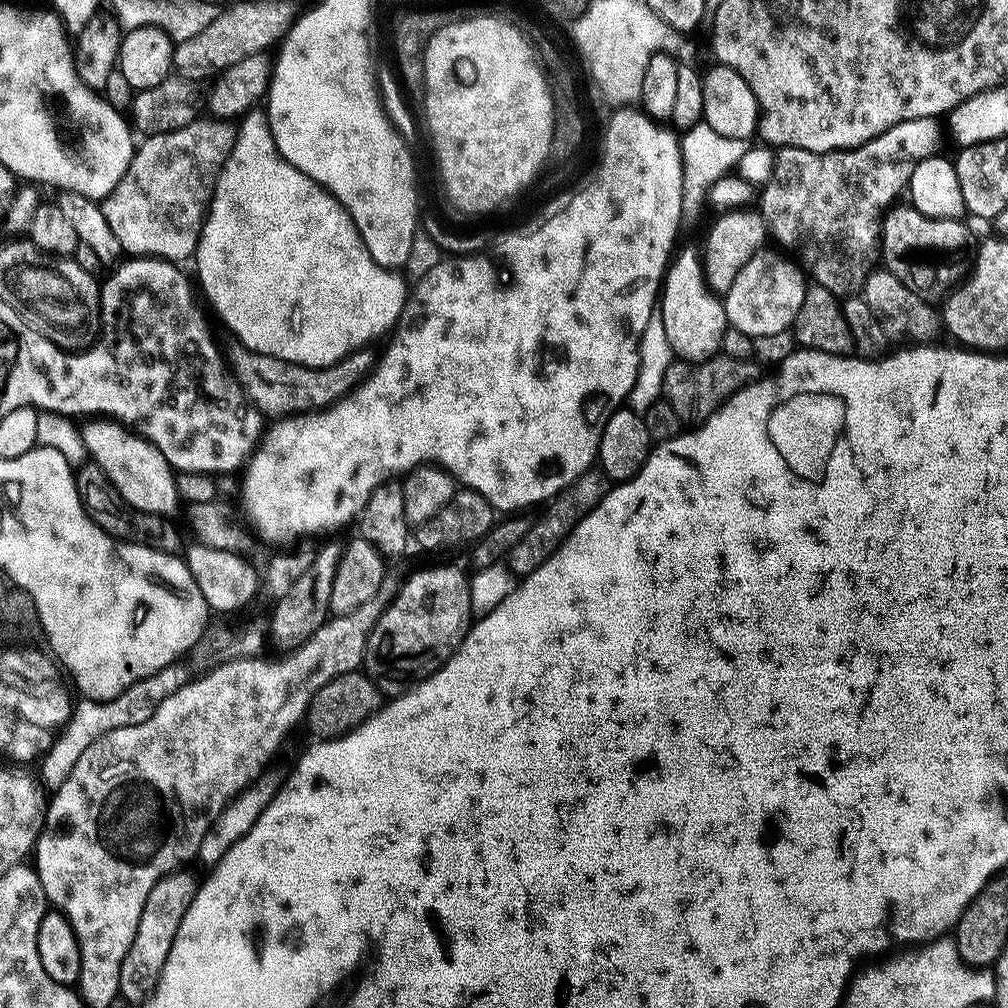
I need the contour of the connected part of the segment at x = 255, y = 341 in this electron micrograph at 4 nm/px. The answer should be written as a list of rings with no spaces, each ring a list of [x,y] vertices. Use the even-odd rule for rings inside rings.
[[[260,110],[249,111],[239,123],[232,152],[216,178],[216,189],[212,191],[212,202],[204,217],[204,228],[200,231],[199,242],[196,243],[195,260],[196,272],[200,275],[200,284],[204,287],[205,294],[225,324],[240,339],[237,341],[243,347],[260,352],[263,356],[273,356],[307,368],[329,368],[331,364],[336,364],[344,357],[368,346],[371,340],[378,339],[383,332],[391,333],[404,313],[404,305],[410,296],[409,285],[404,285],[399,271],[383,268],[378,262],[374,262],[370,250],[365,246],[364,239],[360,237],[360,232],[352,221],[352,215],[321,184],[315,184],[306,174],[302,174],[302,170],[282,158],[265,113]]]

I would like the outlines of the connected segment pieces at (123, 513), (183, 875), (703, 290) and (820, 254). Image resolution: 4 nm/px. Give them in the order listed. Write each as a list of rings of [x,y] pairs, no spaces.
[[[80,474],[78,480],[80,499],[84,502],[88,517],[110,538],[120,540],[124,544],[146,546],[150,550],[158,550],[171,556],[180,556],[185,551],[186,543],[184,544],[183,538],[180,537],[179,530],[168,521],[167,515],[130,506],[122,498],[122,494],[118,494],[118,490],[103,479],[92,480],[88,474]]]
[[[177,870],[163,876],[154,886],[154,890],[150,890],[150,898],[146,898],[146,906],[142,906],[142,918],[138,922],[138,930],[134,930],[134,942],[130,942],[130,950],[126,950],[126,958],[122,958],[120,975],[120,996],[128,999],[132,1006],[138,1006],[156,991],[156,983],[160,981],[160,971],[166,966],[170,946],[174,946],[174,938],[178,934],[178,926],[186,910],[190,910],[190,902],[194,902],[198,876],[184,871],[188,870]]]
[[[688,252],[685,256],[677,255],[666,270],[662,295],[659,297],[658,310],[663,325],[666,326],[666,338],[670,338],[673,357],[685,362],[703,362],[717,355],[723,346],[724,332],[729,328],[724,301],[712,293],[704,282],[704,269],[699,255]]]
[[[931,116],[898,122],[898,126],[890,126],[890,130],[878,134],[862,146],[838,152],[779,149],[776,152],[774,174],[763,185],[761,192],[764,193],[758,196],[758,211],[764,217],[769,237],[773,241],[776,239],[781,249],[789,248],[797,256],[792,255],[802,265],[803,271],[815,283],[826,286],[826,290],[835,296],[847,298],[859,293],[882,256],[881,237],[885,213],[899,201],[896,199],[900,195],[905,195],[918,162],[937,155],[940,123],[939,119]]]

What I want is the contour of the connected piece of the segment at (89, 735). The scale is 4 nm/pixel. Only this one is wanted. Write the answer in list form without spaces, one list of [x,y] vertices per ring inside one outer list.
[[[180,662],[168,664],[162,670],[147,676],[146,679],[134,682],[125,692],[118,694],[112,700],[81,699],[73,707],[67,724],[53,739],[52,747],[47,749],[42,757],[44,765],[41,766],[39,775],[42,777],[43,783],[59,786],[68,777],[70,770],[74,770],[78,758],[82,758],[82,754],[86,754],[86,750],[92,743],[100,736],[105,736],[110,730],[118,730],[126,726],[138,726],[142,722],[146,722],[146,718],[150,718],[154,714],[156,707],[167,696],[177,692],[186,683],[182,665],[183,663]]]

